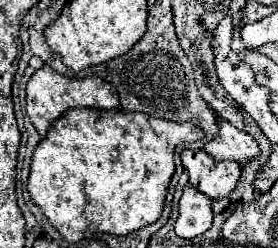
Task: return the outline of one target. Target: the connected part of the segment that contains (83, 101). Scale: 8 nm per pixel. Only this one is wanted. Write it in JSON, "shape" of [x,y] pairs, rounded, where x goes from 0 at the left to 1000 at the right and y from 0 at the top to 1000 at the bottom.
{"shape":[[[155,262],[147,278],[133,278],[119,294],[112,327],[97,335],[97,456],[104,456],[112,496],[126,504],[126,520],[147,552],[169,544],[183,488],[198,488],[227,448],[263,440],[263,431],[421,440],[428,431],[428,383],[421,383],[421,359],[406,359],[406,343],[392,343],[385,327],[371,327],[349,302],[320,302],[320,310],[299,310],[299,319],[234,310],[176,262]]]}

